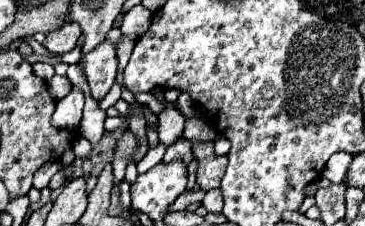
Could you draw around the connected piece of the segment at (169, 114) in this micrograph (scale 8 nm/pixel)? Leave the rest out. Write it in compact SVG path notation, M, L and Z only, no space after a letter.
M168 106L168 108L160 114L158 136L160 136L160 142L162 142L166 148L172 146L172 144L182 136L184 120L186 120L186 118L184 118L174 106Z

